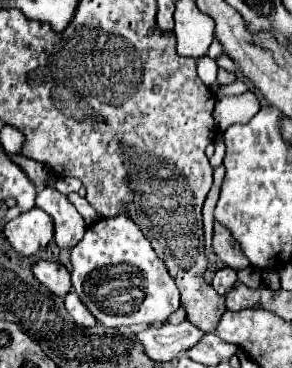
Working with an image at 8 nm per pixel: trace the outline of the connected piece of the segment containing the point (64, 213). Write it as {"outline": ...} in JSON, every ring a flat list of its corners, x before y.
{"outline":[[43,188,35,198,35,206,45,210,53,218,55,228,59,228,59,240,55,240,59,248,73,248,83,238,87,224,65,194,55,188]]}

